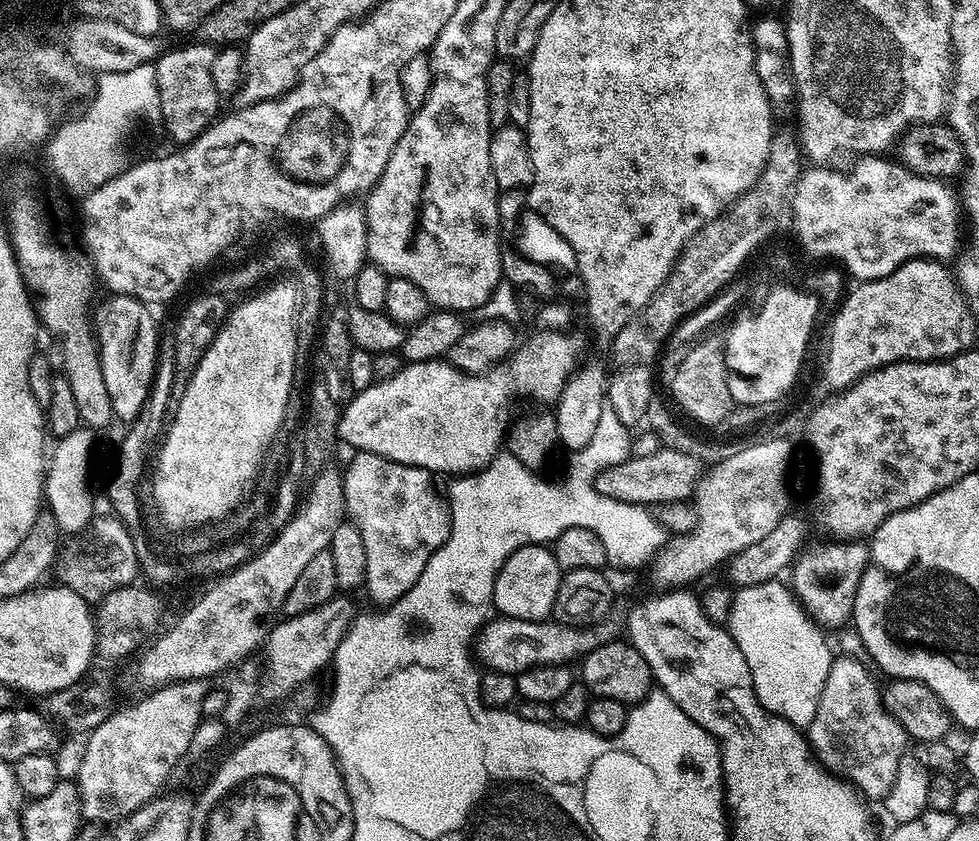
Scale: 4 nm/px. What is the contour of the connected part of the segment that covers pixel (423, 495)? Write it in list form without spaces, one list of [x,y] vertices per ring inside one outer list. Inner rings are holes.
[[[356,452],[353,460],[343,471],[344,488],[345,488],[345,510],[347,519],[354,525],[358,526],[358,530],[362,534],[362,542],[366,545],[366,578],[362,585],[363,591],[368,591],[368,596],[373,600],[373,605],[387,606],[392,604],[398,598],[402,598],[406,594],[406,590],[410,590],[410,586],[414,586],[414,582],[418,582],[418,578],[422,578],[422,570],[426,570],[426,562],[430,562],[432,555],[443,546],[450,538],[450,530],[452,529],[452,513],[449,505],[446,503],[445,497],[436,493],[436,488],[432,485],[434,480],[433,473],[427,472],[424,468],[418,466],[410,466],[409,464],[399,464],[390,458],[382,458],[378,454],[370,454],[369,452]]]

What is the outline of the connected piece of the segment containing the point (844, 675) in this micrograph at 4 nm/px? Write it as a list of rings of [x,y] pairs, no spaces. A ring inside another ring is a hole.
[[[840,655],[833,659],[830,666],[813,720],[806,727],[806,739],[815,759],[832,776],[847,782],[861,797],[869,801],[883,801],[891,792],[892,784],[899,773],[900,762],[906,755],[904,747],[910,744],[910,738],[904,733],[902,726],[885,711],[881,689],[878,684],[876,688],[871,674],[854,657]]]

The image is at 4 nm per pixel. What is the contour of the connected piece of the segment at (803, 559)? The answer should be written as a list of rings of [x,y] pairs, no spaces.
[[[832,538],[829,541],[829,544],[816,544],[813,548],[805,547],[790,569],[790,588],[796,600],[816,624],[828,630],[851,621],[860,579],[868,568],[869,549],[867,543],[856,538]]]

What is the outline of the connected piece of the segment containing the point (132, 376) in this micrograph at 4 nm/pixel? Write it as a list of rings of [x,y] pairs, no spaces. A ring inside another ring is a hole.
[[[112,294],[107,298],[109,300],[94,312],[94,335],[100,350],[102,378],[106,378],[106,390],[110,390],[113,417],[117,421],[131,422],[143,410],[156,374],[156,320],[152,317],[153,309],[135,296]]]

